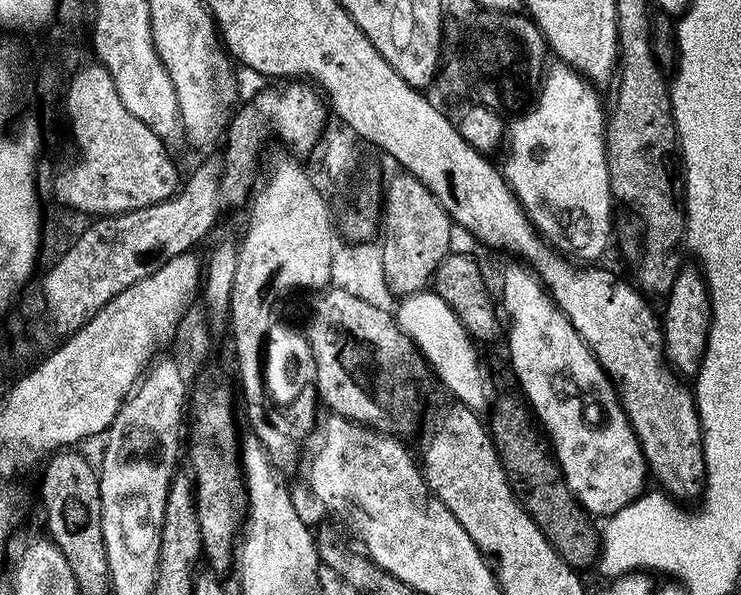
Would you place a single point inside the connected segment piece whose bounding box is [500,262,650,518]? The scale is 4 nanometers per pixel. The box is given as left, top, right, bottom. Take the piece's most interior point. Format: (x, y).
(573, 399)

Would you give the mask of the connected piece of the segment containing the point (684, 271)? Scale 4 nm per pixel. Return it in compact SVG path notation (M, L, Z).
M685 263L681 267L663 304L664 359L672 365L673 372L681 377L695 377L704 361L708 335L712 329L712 299L708 296L708 284L704 281L704 273L695 263Z

